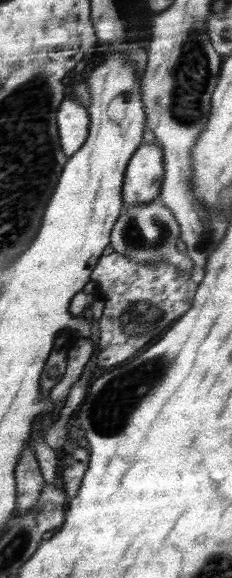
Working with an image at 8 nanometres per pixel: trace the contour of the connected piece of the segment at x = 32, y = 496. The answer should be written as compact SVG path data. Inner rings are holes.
M30 446L25 447L25 452L21 453L21 460L17 461L16 478L19 495L18 518L21 518L37 503L45 485L36 454L31 451Z

